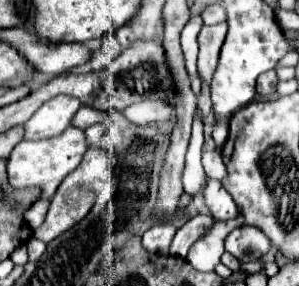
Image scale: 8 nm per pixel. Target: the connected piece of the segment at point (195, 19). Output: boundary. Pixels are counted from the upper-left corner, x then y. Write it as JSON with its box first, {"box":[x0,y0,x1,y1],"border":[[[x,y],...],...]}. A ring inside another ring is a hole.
{"box":[181,16,203,96],"border":[[[191,16],[191,20],[187,22],[187,26],[181,32],[181,46],[183,46],[183,54],[185,54],[185,66],[191,78],[191,90],[199,96],[201,94],[201,76],[197,72],[197,34],[199,28],[203,26],[201,16]]]}

